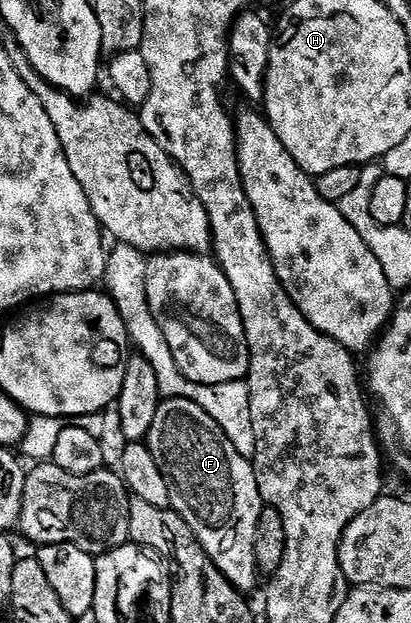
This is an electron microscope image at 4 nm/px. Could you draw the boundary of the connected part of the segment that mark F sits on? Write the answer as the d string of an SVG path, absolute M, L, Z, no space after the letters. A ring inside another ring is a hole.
M185 397L161 400L146 444L168 481L171 508L186 519L214 567L226 575L236 590L251 595L262 580L256 568L256 532L260 513L266 507L258 491L253 462L237 451L222 427L198 403Z

